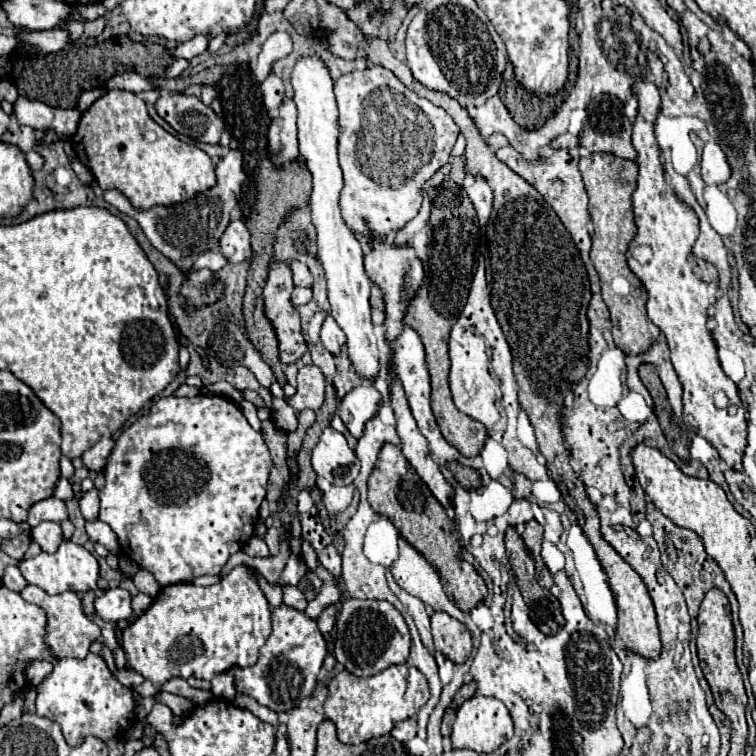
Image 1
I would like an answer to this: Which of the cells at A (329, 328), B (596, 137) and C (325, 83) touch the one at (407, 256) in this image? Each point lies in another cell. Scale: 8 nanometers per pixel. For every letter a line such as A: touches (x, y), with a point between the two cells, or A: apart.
A: apart
B: apart
C: touches (365, 269)

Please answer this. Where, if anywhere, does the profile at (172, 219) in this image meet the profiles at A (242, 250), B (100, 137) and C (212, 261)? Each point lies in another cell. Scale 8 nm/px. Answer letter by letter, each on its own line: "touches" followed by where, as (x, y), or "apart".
A: touches (222, 234)
B: touches (163, 204)
C: touches (201, 254)

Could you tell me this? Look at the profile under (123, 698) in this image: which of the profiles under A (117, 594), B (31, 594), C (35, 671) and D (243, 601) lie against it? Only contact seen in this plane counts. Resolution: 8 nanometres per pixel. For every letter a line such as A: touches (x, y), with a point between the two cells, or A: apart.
A: apart
B: touches (72, 657)
C: touches (46, 675)
D: touches (132, 695)

